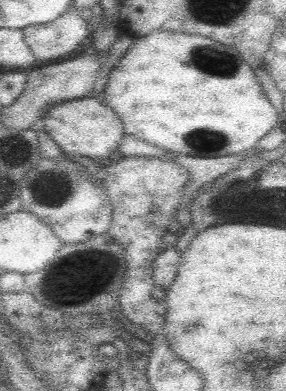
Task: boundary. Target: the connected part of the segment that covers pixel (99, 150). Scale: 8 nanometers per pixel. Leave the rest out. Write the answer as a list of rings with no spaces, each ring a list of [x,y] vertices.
[[[98,94],[95,98],[82,98],[73,100],[64,100],[58,102],[47,109],[41,118],[41,123],[44,126],[45,132],[54,140],[54,143],[65,153],[68,158],[73,160],[73,156],[77,160],[87,160],[87,158],[111,158],[111,152],[121,144],[123,138],[123,126],[119,122],[119,118],[115,116],[115,112],[101,100],[97,100]]]

